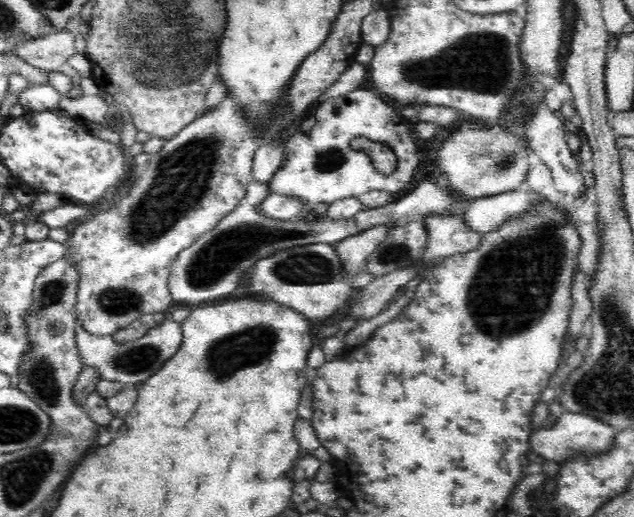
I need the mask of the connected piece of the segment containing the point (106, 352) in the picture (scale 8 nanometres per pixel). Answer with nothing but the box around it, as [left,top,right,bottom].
[76,318,182,386]

